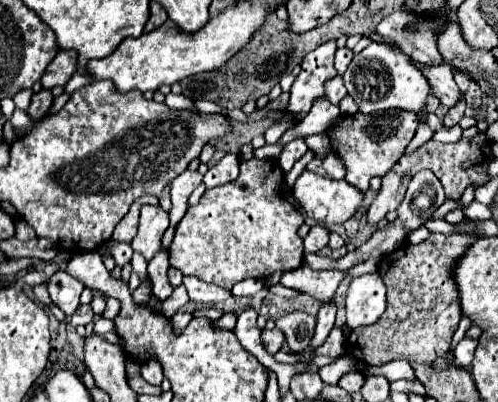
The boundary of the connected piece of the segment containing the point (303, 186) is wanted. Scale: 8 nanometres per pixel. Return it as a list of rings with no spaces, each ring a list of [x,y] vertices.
[[[303,170],[301,176],[295,180],[295,184],[291,188],[291,196],[297,200],[297,204],[303,208],[303,212],[319,224],[343,224],[345,220],[349,220],[355,214],[355,210],[363,202],[363,194],[357,188],[349,186],[345,180],[317,176],[309,170]]]

